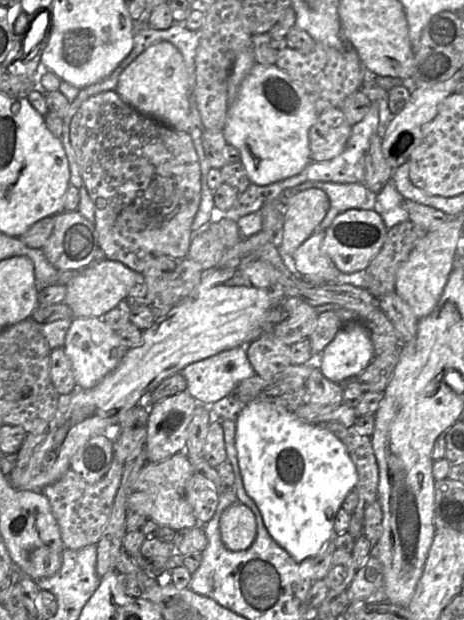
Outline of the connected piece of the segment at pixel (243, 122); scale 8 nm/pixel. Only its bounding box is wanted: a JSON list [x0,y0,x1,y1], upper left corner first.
[223,63,318,186]

